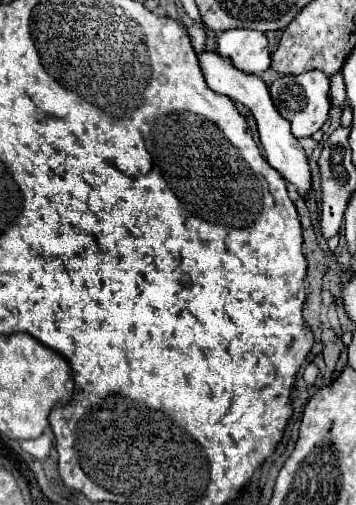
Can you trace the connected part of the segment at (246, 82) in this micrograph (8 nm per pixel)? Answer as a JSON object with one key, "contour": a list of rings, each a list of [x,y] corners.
{"contour":[[[210,52],[198,54],[198,60],[200,60],[200,66],[202,66],[206,82],[208,82],[208,86],[214,92],[228,96],[230,100],[242,102],[254,114],[254,118],[258,122],[260,142],[262,142],[262,148],[264,148],[268,164],[274,170],[278,170],[280,176],[286,182],[290,182],[296,188],[296,192],[298,192],[298,196],[302,196],[302,200],[308,200],[308,192],[312,188],[312,170],[310,170],[310,164],[308,164],[308,156],[306,156],[304,148],[300,146],[300,142],[290,134],[290,122],[284,120],[280,116],[280,112],[274,108],[270,92],[268,92],[268,86],[262,82],[262,78],[246,74],[246,72],[234,68],[230,64],[230,60],[224,60],[220,54],[214,54],[214,52],[212,54]]]}

